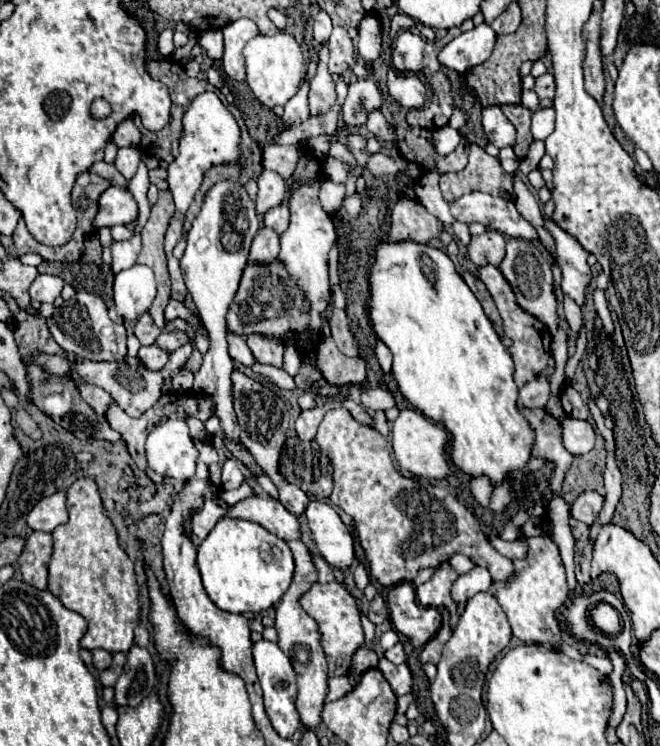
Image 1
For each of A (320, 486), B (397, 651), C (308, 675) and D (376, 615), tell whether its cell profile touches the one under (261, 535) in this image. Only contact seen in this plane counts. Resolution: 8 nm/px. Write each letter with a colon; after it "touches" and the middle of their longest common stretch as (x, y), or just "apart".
A: apart
B: apart
C: touches (292, 573)
D: apart

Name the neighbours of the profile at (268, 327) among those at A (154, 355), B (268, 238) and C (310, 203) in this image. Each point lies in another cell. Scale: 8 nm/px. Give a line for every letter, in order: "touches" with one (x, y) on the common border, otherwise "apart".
A: apart
B: touches (263, 262)
C: touches (304, 294)

